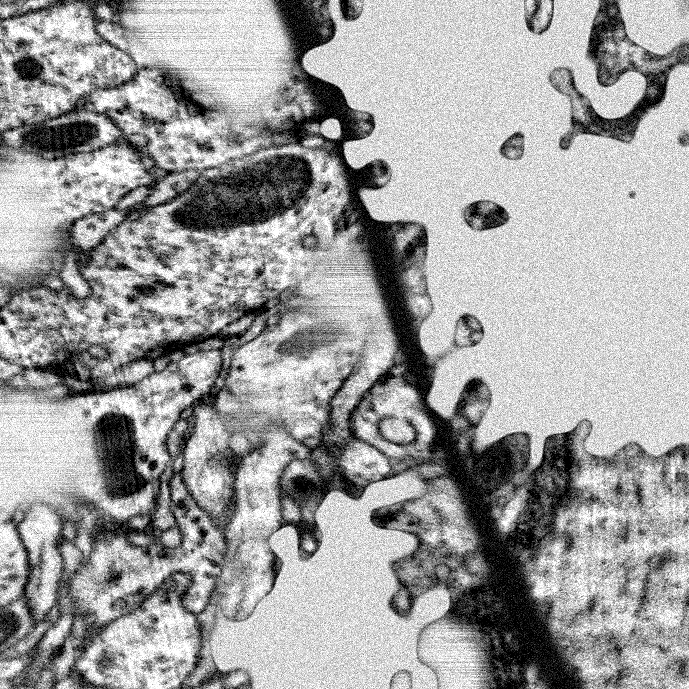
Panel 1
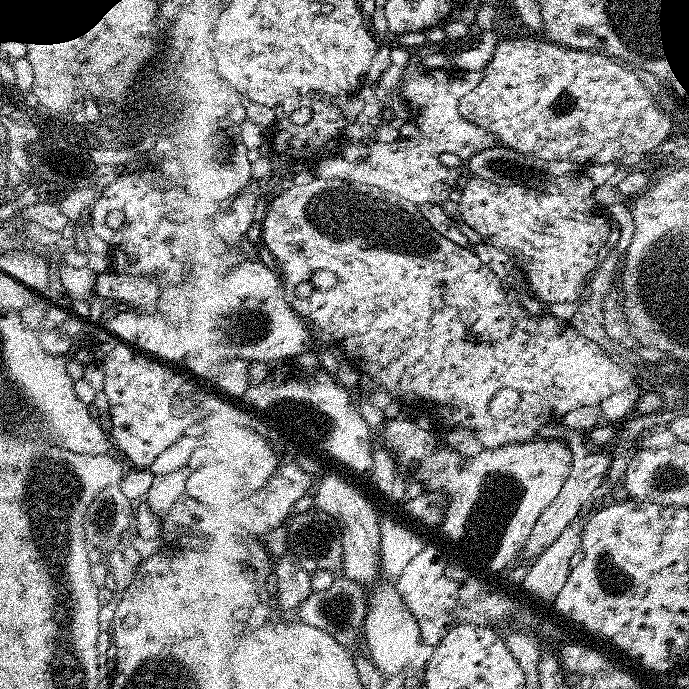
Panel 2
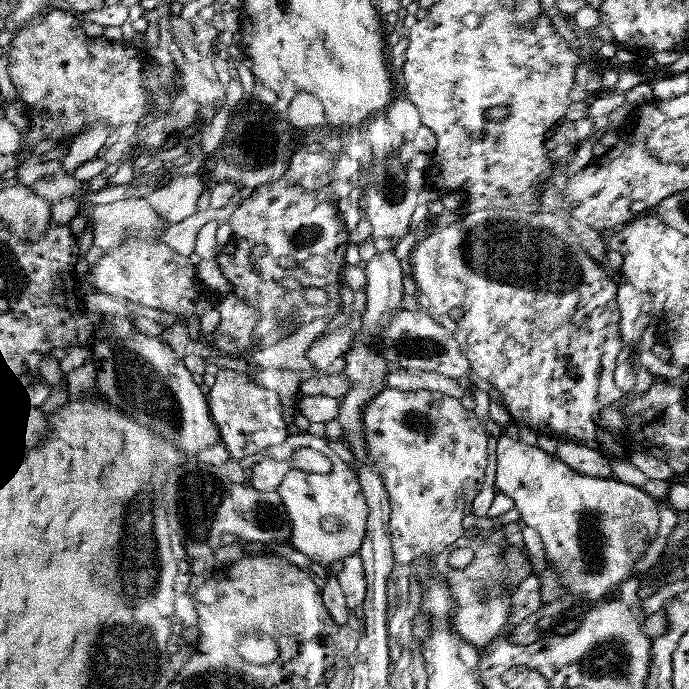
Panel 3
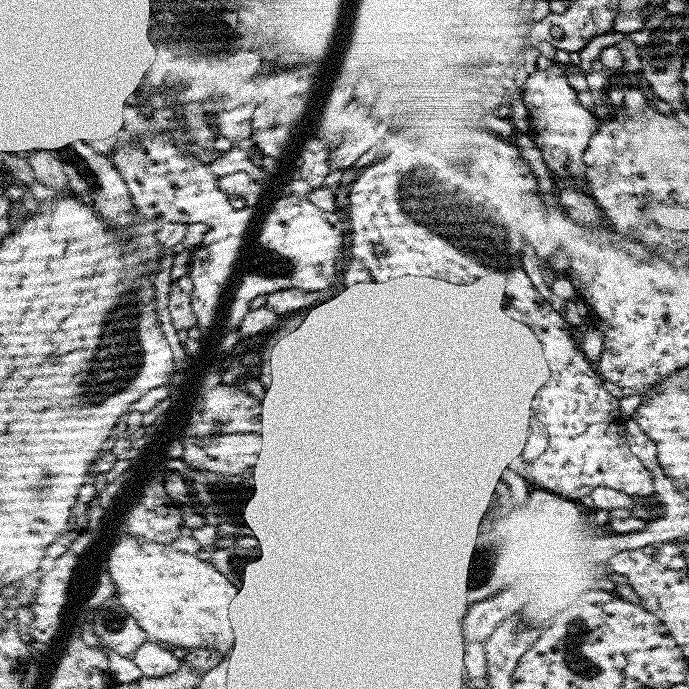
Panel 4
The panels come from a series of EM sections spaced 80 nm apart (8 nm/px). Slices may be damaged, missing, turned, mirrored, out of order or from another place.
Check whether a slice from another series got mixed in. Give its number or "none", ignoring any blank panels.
none

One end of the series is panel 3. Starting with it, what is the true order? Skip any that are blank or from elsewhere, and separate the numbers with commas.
3, 1, 2, 4

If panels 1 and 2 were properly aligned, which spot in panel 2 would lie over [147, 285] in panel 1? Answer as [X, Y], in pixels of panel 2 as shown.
[462, 325]

